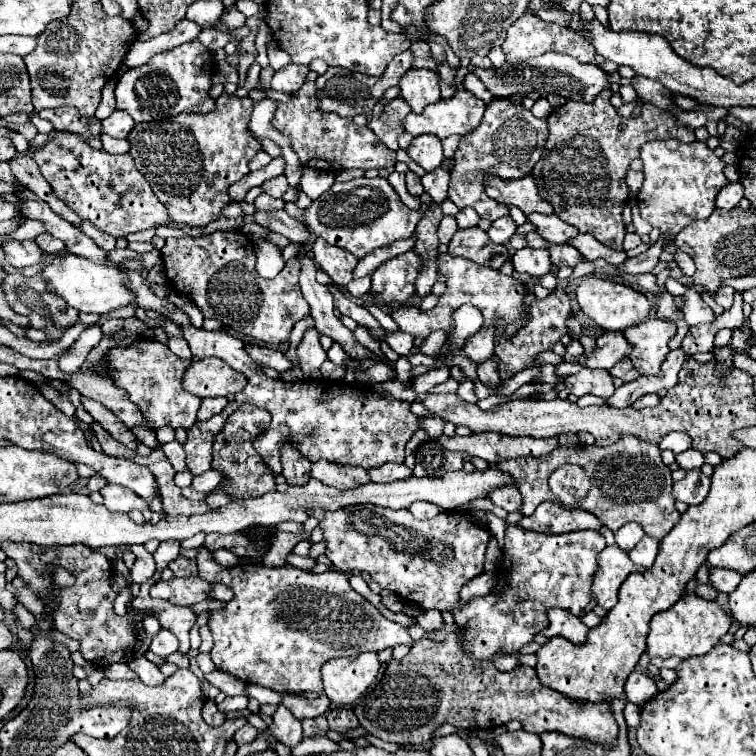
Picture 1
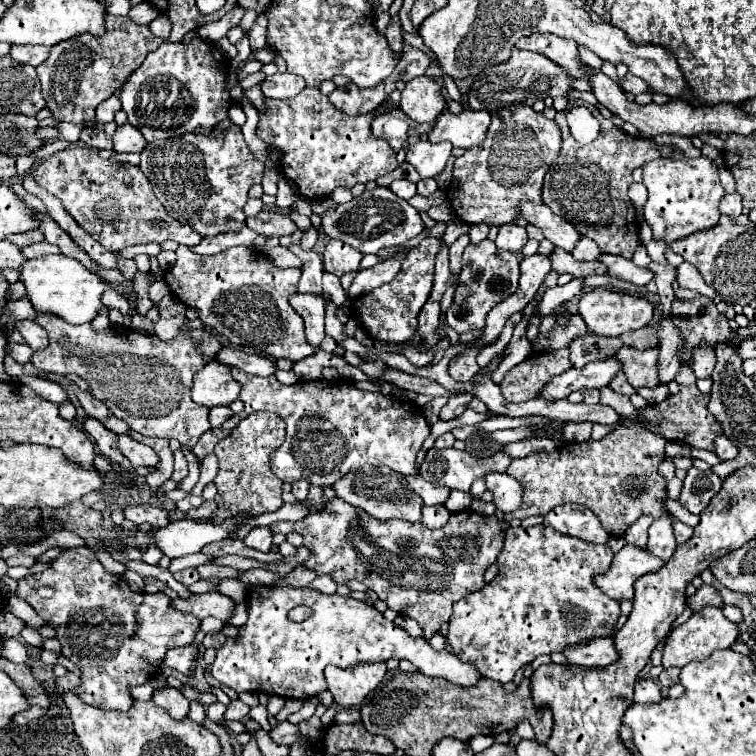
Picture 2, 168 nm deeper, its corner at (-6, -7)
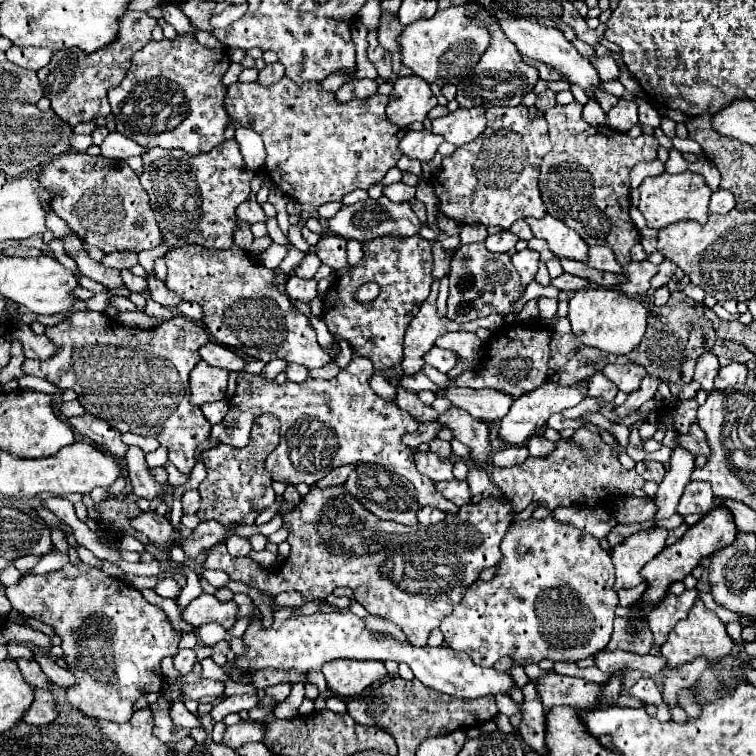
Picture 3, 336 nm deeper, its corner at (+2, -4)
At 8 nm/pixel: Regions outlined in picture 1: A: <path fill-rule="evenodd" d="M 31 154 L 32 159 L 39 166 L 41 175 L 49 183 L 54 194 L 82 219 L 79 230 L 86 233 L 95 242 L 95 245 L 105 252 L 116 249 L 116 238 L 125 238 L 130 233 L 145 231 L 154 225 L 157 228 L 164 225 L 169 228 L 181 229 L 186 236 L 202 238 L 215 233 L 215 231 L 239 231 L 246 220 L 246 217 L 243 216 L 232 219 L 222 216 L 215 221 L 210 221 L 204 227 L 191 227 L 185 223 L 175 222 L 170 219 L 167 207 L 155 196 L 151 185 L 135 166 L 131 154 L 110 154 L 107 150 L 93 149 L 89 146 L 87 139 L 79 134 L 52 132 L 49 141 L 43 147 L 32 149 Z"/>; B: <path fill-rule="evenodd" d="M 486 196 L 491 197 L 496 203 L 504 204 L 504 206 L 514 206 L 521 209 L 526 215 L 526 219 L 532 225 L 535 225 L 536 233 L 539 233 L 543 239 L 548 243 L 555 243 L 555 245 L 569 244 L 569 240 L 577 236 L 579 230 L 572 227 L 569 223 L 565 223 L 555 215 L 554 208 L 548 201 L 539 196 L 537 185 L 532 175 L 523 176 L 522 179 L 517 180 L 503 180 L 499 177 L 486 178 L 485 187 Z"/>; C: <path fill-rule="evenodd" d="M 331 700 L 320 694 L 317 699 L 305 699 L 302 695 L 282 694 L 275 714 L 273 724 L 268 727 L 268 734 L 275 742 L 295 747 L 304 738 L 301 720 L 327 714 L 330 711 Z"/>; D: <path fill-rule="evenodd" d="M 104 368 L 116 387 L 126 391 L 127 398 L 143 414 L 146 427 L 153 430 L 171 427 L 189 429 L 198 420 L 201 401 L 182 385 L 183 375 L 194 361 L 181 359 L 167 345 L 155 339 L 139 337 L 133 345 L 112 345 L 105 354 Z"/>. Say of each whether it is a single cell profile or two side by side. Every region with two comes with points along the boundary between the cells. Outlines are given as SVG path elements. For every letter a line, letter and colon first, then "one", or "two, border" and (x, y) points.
A: two, border (82, 220), (91, 222), (100, 230), (111, 234), (115, 238)
B: two, border (554, 214), (531, 213), (526, 216)
C: two, border (279, 704), (282, 704), (300, 720)
D: one

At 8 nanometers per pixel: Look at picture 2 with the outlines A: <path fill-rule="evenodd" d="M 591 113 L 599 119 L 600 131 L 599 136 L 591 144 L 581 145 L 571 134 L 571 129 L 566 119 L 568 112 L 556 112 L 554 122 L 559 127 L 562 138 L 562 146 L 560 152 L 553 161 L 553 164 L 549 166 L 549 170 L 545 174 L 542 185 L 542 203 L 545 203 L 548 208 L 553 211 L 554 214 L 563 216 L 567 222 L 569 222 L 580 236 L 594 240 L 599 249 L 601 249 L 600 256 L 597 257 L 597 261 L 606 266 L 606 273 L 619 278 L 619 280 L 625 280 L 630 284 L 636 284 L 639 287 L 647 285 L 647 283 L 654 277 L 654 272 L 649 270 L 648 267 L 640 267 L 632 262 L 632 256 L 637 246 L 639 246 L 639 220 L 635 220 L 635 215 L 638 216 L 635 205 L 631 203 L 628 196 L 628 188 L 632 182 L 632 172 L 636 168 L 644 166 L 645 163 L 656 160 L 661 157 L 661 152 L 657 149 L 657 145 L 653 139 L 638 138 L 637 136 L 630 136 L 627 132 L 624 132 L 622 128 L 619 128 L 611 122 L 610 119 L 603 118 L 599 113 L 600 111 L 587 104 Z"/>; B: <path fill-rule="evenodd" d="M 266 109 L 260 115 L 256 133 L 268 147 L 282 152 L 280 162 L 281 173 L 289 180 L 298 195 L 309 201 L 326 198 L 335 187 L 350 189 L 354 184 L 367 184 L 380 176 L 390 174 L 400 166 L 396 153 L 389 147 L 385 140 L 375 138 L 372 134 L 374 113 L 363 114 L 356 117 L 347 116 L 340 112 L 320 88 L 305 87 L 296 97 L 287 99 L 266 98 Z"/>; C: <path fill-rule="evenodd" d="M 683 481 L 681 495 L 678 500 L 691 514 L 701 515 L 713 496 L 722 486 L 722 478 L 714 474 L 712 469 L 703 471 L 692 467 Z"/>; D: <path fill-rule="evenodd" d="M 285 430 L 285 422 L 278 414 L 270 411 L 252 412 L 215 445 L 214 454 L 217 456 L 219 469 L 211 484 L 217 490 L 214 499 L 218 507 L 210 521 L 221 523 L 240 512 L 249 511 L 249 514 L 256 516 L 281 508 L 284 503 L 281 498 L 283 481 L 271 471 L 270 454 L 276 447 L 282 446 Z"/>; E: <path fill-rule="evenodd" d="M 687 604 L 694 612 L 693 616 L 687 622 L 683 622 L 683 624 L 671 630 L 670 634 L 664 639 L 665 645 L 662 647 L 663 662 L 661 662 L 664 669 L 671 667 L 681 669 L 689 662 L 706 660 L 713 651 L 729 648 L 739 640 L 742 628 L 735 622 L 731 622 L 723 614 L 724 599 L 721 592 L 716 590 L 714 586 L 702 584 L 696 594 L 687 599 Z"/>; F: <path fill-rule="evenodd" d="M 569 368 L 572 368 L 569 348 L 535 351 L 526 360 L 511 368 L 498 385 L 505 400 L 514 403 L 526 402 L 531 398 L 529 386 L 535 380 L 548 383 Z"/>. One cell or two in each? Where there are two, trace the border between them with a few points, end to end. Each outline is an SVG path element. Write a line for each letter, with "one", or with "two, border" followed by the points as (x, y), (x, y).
A: two, border (601, 253), (613, 253), (631, 259)
B: one
C: one
D: one
E: two, border (721, 607), (704, 605), (694, 612)
F: one

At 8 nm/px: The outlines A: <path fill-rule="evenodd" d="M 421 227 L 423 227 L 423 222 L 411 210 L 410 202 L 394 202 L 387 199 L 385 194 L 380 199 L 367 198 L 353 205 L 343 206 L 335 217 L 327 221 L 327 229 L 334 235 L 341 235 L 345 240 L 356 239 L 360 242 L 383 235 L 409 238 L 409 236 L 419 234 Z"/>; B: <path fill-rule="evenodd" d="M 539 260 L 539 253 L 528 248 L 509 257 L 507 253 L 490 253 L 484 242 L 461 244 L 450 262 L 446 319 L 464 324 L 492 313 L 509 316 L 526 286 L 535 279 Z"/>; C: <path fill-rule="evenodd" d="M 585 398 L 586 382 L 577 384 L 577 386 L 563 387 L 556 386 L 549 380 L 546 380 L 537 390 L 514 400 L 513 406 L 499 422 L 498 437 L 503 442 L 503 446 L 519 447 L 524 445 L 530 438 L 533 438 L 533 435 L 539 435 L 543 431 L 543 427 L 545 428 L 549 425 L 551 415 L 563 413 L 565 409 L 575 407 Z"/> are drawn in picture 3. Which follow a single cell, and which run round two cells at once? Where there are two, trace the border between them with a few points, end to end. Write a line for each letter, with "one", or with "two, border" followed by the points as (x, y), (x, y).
A: one
B: two, border (511, 257), (510, 260), (518, 273), (520, 281), (525, 286)
C: one

